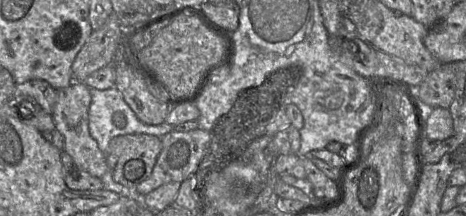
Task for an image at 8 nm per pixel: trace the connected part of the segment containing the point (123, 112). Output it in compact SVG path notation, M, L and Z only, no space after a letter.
M116 87L108 90L90 88L89 132L106 154L110 141L129 134L147 134L161 138L174 131L166 122L151 126L141 122Z

